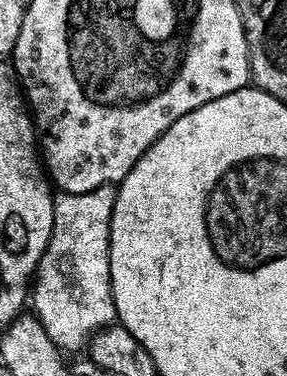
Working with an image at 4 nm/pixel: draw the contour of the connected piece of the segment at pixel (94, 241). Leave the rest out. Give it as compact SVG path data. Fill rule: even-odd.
M113 184L100 186L91 192L61 192L54 197L53 231L31 283L31 310L43 324L47 336L51 336L51 340L62 351L77 350L80 346L81 349L88 347L89 339L97 331L105 326L114 325L117 309L109 271L109 233L116 199L117 186Z

